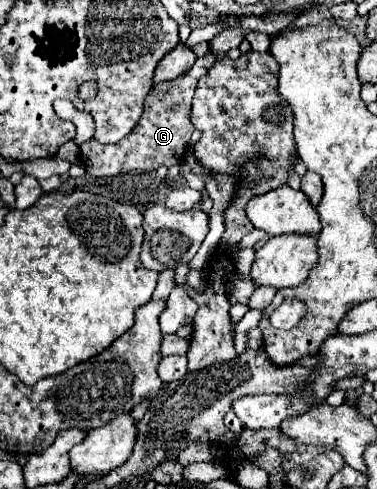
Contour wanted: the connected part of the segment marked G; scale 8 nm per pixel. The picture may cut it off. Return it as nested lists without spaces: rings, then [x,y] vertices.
[[[207,53],[197,59],[193,69],[181,75],[181,79],[173,79],[173,83],[161,83],[161,87],[153,87],[145,99],[143,113],[135,129],[115,145],[101,145],[95,139],[83,143],[79,147],[79,157],[87,167],[89,177],[109,177],[127,171],[155,171],[157,167],[173,167],[183,161],[187,143],[193,135],[193,125],[189,119],[191,99],[197,89],[197,81],[213,67],[215,55]]]

